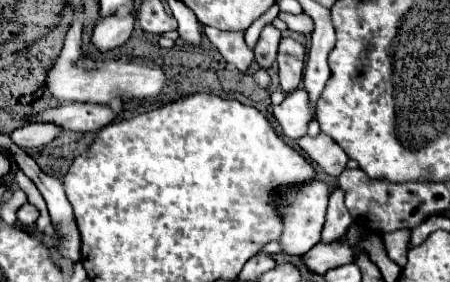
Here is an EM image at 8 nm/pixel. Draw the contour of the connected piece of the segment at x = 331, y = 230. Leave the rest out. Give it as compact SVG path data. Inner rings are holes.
M338 187L330 195L330 205L326 213L326 223L322 229L322 243L334 243L344 235L344 231L354 223L352 215L348 215L348 209L344 205L344 193L338 191Z

